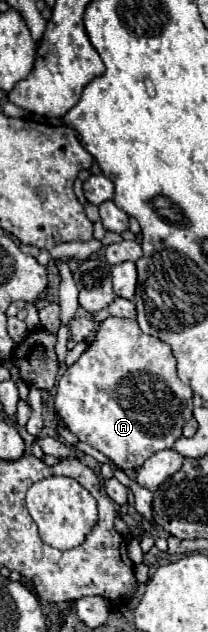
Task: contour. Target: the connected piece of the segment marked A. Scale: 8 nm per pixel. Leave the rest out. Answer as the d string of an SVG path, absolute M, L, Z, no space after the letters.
M108 318L100 324L96 338L90 342L86 352L62 374L56 386L54 410L80 442L88 442L122 470L136 470L152 454L172 448L176 438L180 438L184 422L192 418L192 390L178 378L176 358L168 344L144 334L136 320Z

